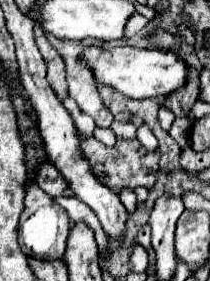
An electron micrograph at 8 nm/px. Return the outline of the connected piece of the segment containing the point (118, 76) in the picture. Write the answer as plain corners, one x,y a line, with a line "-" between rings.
90,47
84,61
94,69
94,79
118,89
122,95
132,99
146,97
166,97
172,91
186,85
188,65
186,61
172,51
158,49
136,49
136,47
116,47
112,51

